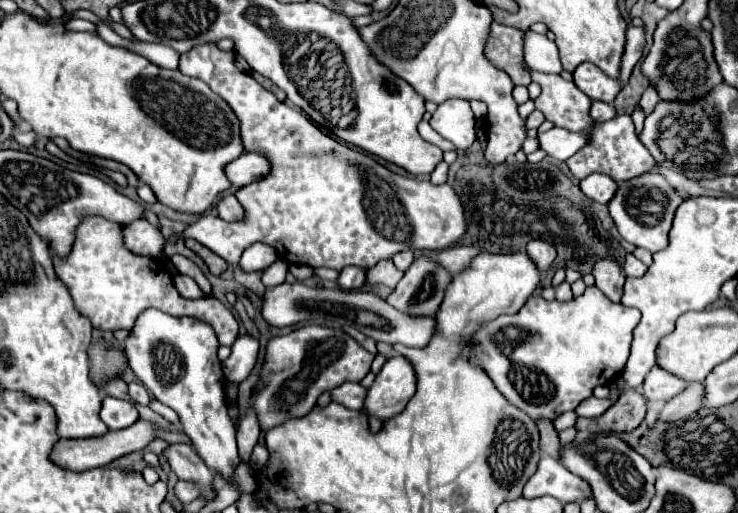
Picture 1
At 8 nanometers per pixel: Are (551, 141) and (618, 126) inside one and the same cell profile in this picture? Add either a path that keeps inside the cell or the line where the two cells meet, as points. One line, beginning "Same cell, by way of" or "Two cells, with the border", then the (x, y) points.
Two cells, with the border (567, 162), (569, 157), (576, 155), (583, 147), (587, 146), (587, 143), (591, 140), (589, 131)

